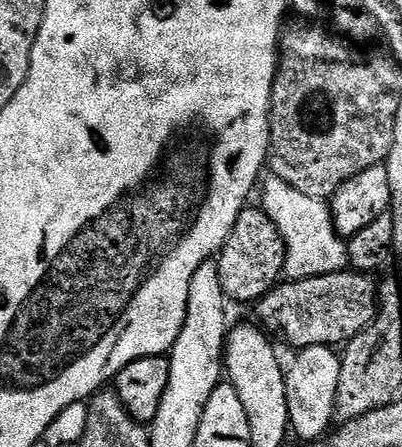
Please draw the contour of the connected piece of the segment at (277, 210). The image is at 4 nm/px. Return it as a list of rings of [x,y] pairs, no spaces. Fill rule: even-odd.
[[[273,176],[261,183],[260,194],[261,190],[261,209],[266,211],[272,224],[276,224],[286,245],[284,274],[289,281],[299,282],[347,269],[346,242],[336,232],[329,205],[323,199],[304,196],[304,192],[296,192],[292,184],[284,184],[284,180]]]

